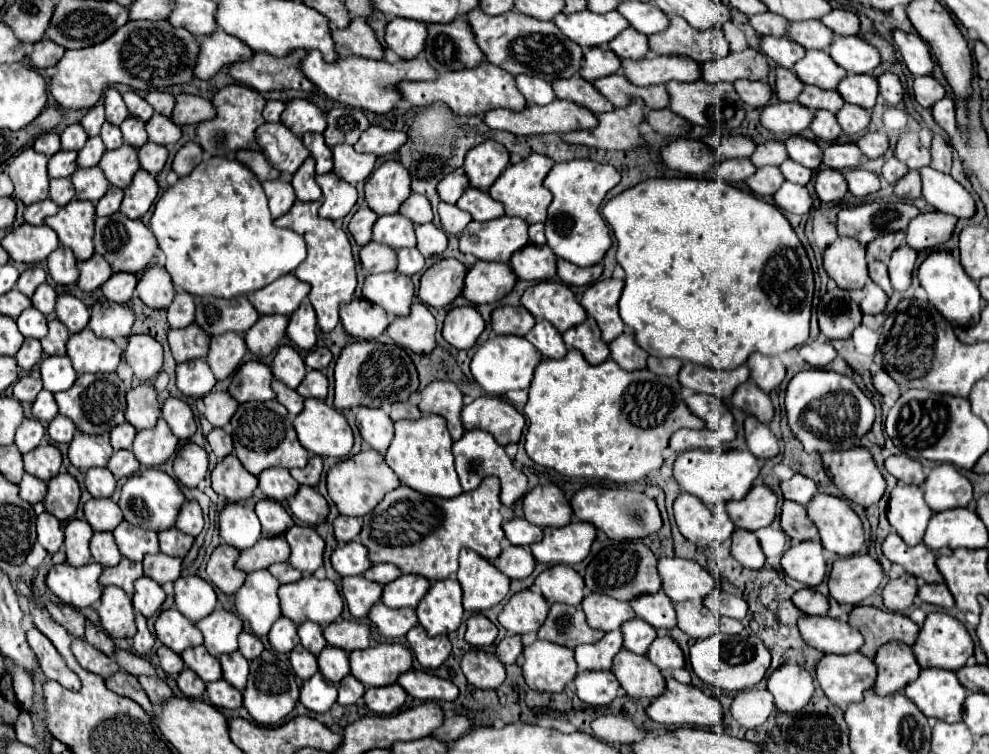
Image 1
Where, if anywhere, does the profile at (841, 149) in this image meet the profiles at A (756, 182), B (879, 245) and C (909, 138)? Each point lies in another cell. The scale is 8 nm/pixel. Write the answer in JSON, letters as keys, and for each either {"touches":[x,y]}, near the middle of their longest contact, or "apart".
{"A":"apart","B":"apart","C":"apart"}

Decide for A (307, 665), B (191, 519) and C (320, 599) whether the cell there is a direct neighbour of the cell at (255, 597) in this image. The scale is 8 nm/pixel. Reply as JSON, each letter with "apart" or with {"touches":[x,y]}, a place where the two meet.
{"A":"apart","B":"apart","C":{"touches":[279,600]}}

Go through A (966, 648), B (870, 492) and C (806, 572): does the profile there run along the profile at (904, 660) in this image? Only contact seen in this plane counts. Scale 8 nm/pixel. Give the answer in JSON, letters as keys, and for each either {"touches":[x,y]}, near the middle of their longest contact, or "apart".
{"A":{"touches":[915,657]},"B":"apart","C":"apart"}

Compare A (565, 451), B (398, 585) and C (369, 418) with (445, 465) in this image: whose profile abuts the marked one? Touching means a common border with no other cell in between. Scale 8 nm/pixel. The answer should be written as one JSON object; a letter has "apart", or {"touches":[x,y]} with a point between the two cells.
{"A":"apart","B":"apart","C":{"touches":[391,440]}}

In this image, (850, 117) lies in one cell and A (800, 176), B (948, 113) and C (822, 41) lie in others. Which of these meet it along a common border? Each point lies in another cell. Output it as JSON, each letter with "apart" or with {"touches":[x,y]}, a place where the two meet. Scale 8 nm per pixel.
{"A":"apart","B":"apart","C":"apart"}

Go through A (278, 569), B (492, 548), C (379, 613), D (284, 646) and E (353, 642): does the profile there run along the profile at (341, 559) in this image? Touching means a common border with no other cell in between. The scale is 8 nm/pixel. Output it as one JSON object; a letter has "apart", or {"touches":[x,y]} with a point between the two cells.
{"A":"apart","B":{"touches":[367,550]},"C":"apart","D":"apart","E":"apart"}

